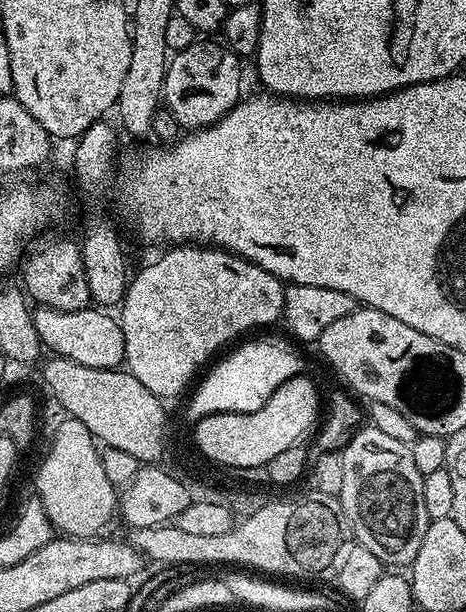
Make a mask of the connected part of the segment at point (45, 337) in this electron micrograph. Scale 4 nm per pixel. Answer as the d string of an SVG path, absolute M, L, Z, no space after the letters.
M39 308L34 311L37 335L42 345L52 355L77 360L85 368L105 368L117 370L125 362L125 336L114 313L103 308L85 310L48 310Z

